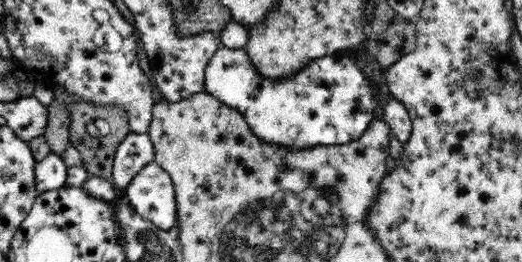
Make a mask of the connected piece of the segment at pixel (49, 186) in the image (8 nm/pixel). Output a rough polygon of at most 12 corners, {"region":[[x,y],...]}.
{"region":[[50,153],[35,164],[38,194],[67,186],[67,165]]}

